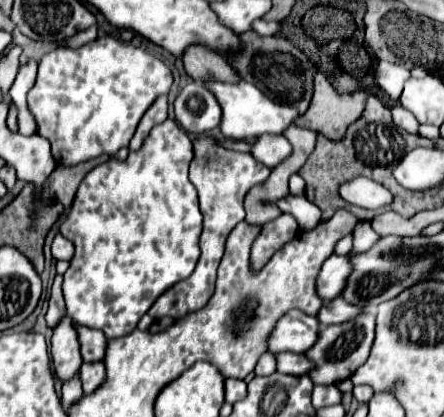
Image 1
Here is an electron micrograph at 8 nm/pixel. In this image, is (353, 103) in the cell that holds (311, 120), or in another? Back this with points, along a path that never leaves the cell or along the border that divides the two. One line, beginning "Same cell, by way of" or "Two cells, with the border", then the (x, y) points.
Same cell, by way of (332, 111)

